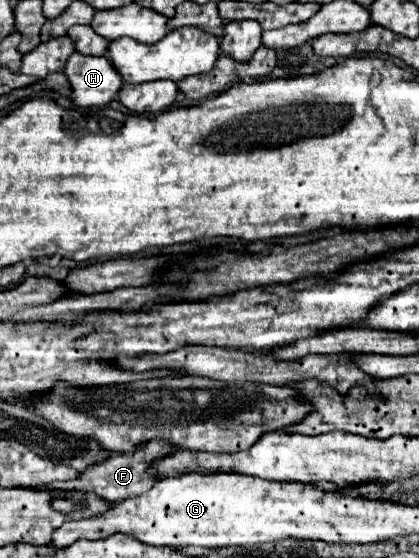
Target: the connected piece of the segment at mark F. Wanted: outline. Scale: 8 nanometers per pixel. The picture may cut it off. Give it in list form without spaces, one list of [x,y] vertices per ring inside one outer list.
[[[150,441],[148,445],[140,447],[134,453],[114,453],[106,461],[90,465],[76,481],[56,483],[56,485],[50,485],[50,487],[40,487],[40,489],[66,489],[66,491],[72,491],[76,487],[80,491],[94,491],[96,495],[100,495],[102,499],[106,499],[110,503],[120,503],[128,497],[144,495],[144,491],[150,491],[156,485],[156,481],[160,481],[160,479],[152,479],[152,475],[144,475],[144,467],[148,467],[148,463],[152,463],[152,459],[160,459],[160,455],[168,455],[168,451],[176,451],[176,449],[178,447],[172,445],[172,443]]]

